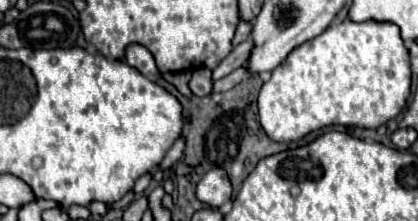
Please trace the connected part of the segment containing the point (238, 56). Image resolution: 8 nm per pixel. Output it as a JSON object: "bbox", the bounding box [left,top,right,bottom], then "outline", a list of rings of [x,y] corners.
{"bbox":[211,40,249,80],"outline":[[[249,40],[241,42],[239,46],[235,46],[235,48],[219,62],[219,66],[213,70],[211,78],[213,78],[213,80],[219,80],[219,78],[229,76],[233,70],[237,70],[239,66],[243,66],[245,58],[249,58]]]}

